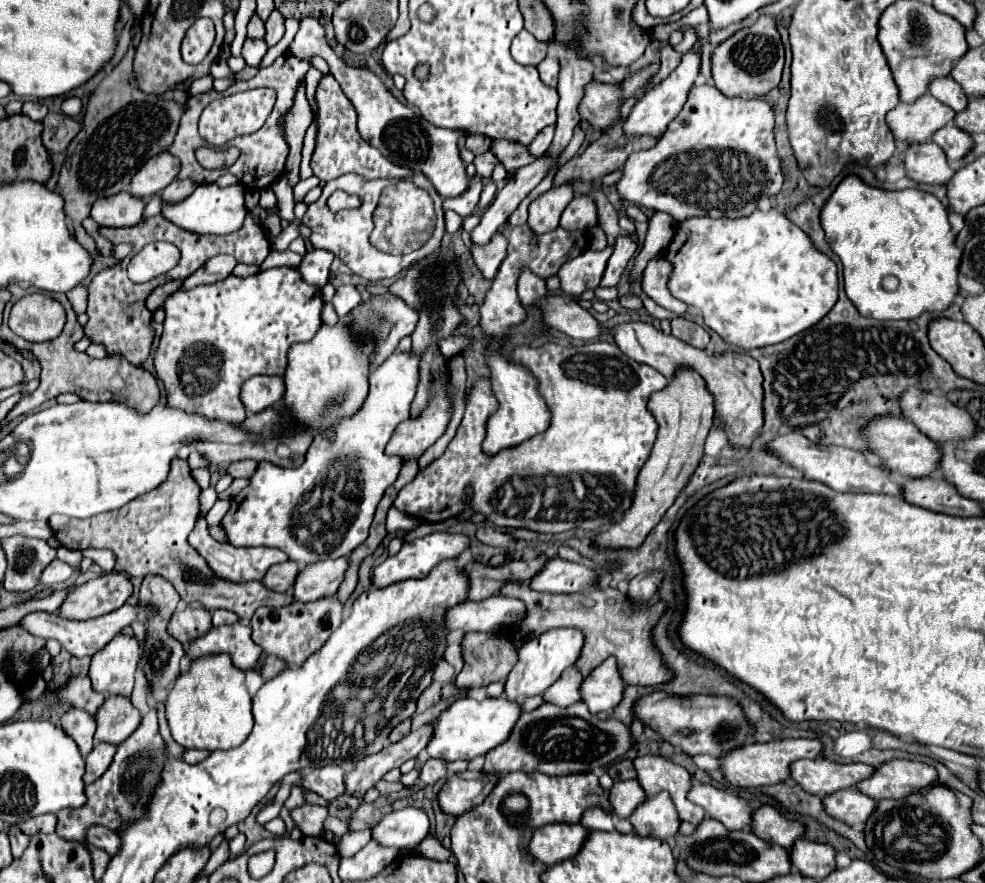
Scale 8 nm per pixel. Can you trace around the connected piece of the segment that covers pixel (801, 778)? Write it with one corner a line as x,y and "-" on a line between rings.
800,759
790,767
790,777
806,791
828,795
854,787
860,779
870,777
874,767
862,763
836,763
828,759

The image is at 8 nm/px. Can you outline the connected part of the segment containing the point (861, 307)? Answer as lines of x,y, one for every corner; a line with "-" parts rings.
846,175
838,183
834,193
828,197
828,201
824,203
824,207
820,211
820,221
822,221
822,229
826,233
826,241
828,241
830,249
840,257
840,261
844,265
844,289
848,293
848,299
860,311
860,315
874,317
874,319
914,319
922,311
942,311
942,309
946,309
952,303
954,295
958,293
958,281
956,279
958,279
958,263
960,263
962,249
956,247
956,237
950,231
946,207
932,193
926,193
926,191
920,191
920,189
886,191
886,189
878,189
878,187
866,185
858,175

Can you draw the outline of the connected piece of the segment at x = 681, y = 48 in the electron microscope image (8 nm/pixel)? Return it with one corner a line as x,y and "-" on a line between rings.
684,25
682,31
684,31
684,39
682,39
682,43
678,47
674,47
678,53
686,53
696,43
696,29
694,29
694,25

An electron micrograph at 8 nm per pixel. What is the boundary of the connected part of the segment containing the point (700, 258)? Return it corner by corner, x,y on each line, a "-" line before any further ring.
756,209
752,215
740,217
740,219
728,219
728,217
720,217
720,219
712,219
712,217
688,217
688,219
678,223
678,227
674,231
674,237
672,237
672,241
670,241
668,249
666,249
666,259
672,263
672,273
668,277
670,293
676,299
684,301
686,305
698,309
702,313
702,317
704,317
704,323
712,331
716,331
726,343
738,345
738,347
742,347
746,351
748,349
756,349
756,347
766,347
766,345
782,343
784,339
790,339
792,335
796,335
796,333
816,325
816,321
820,321
832,309
832,305
838,299
838,267
836,267
836,263
828,255
816,251
816,247
812,245
808,235
798,225
794,225
782,211
776,211
776,209
770,209
766,213

